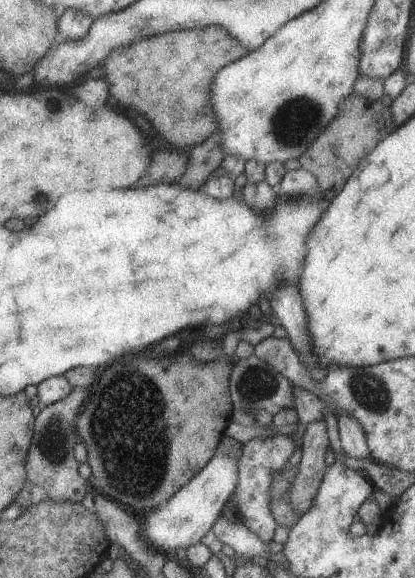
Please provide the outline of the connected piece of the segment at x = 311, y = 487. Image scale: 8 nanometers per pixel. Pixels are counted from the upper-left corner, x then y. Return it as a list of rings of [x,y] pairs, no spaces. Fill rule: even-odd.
[[[322,419],[306,425],[302,435],[302,455],[299,457],[298,472],[290,485],[290,502],[301,515],[308,511],[321,483],[324,470],[323,455],[327,451],[328,435]]]

